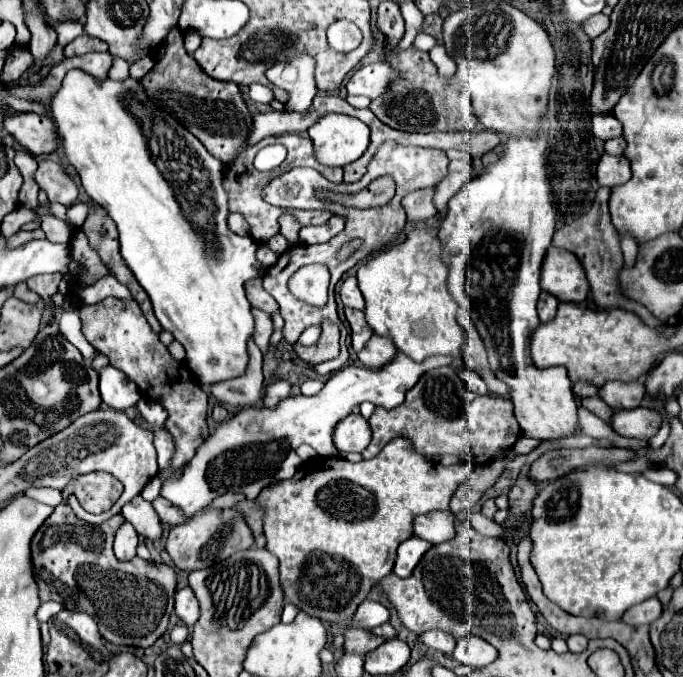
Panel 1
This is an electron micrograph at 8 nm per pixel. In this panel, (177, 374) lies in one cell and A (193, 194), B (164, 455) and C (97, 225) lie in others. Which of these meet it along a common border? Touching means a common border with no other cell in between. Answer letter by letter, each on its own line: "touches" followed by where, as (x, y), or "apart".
A: touches (188, 368)
B: touches (174, 450)
C: touches (143, 315)

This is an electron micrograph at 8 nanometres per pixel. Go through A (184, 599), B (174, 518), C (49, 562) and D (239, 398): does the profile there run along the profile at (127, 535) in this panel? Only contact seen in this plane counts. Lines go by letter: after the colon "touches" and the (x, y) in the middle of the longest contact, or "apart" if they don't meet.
A: apart
B: apart
C: touches (113, 549)
D: apart

